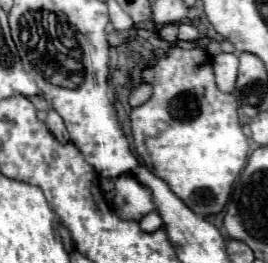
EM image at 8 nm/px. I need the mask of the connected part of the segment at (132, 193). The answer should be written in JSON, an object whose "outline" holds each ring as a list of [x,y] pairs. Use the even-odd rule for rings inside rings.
{"outline":[[[120,177],[120,181],[116,181],[112,205],[120,219],[140,221],[152,211],[152,197],[148,197],[148,189],[144,189],[144,185],[136,185],[132,177]]]}

